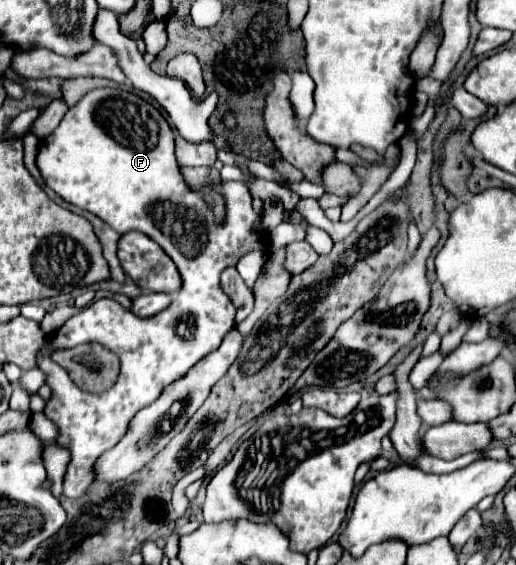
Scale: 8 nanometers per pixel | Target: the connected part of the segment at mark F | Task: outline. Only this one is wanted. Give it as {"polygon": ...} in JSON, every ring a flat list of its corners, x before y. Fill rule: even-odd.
{"polygon":[[120,87,88,91,78,101,78,105,68,109,62,123,56,127,56,133,52,133,50,139,46,139,44,145,40,145,36,165,40,169,44,183,64,201,100,217,120,235,128,231,140,231,148,235,152,241,156,241,164,249,164,253,174,261,182,277,182,287,174,293,172,303,154,317,140,319,134,313,122,309,114,299,98,299,88,307,84,307,78,315,70,317,66,325,62,325,62,329,54,333,52,339,56,347,62,349,76,347,88,341,98,341,100,345,106,345,110,351,114,351,120,359,120,375,110,389,98,395,76,389,64,367,60,367,50,359,38,361,38,367,46,373,46,385,52,389,52,395,44,407,44,415,58,425,56,443,70,451,70,463,64,475,64,495,68,499,80,499,96,481,94,463,118,439,124,437,130,419,140,409,154,403,168,383,182,377,196,361,218,349,224,335,234,327,234,313,236,313,232,301,220,289,220,273,228,265,236,265,238,259,248,251,254,249,268,251,268,243,264,235,254,233,252,229,254,223,258,221,258,215,252,209,252,195,242,183,222,183,222,187,218,187,226,197,226,223,224,225,214,223,210,209,200,199,200,195,188,191,182,181,182,175,178,171,178,161,174,157,174,135,170,125,166,123,166,119,160,115,158,109,154,109,150,103,146,103,142,97,134,95,132,91,124,91]]}

